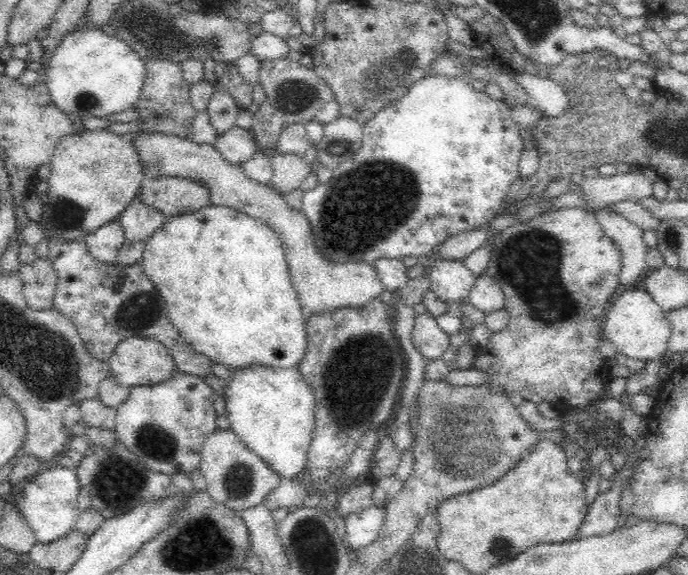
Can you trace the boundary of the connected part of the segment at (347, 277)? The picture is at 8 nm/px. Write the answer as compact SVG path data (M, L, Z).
M142 131L128 138L134 145L146 179L179 177L202 180L210 188L212 205L226 206L258 219L276 233L307 326L311 320L330 312L362 310L374 299L381 300L386 288L374 268L364 262L334 263L323 258L314 246L312 231L303 214L287 206L271 186L261 186L248 179L242 165L227 163L214 145L196 145L188 139L162 132Z

